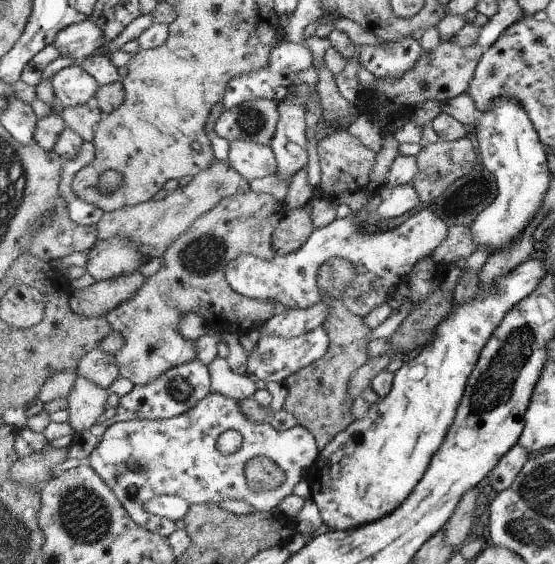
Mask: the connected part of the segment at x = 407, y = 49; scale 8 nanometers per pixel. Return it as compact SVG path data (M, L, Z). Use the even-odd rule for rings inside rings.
M404 37L402 41L386 45L363 45L360 49L360 66L378 79L398 79L408 73L423 54L419 41Z

